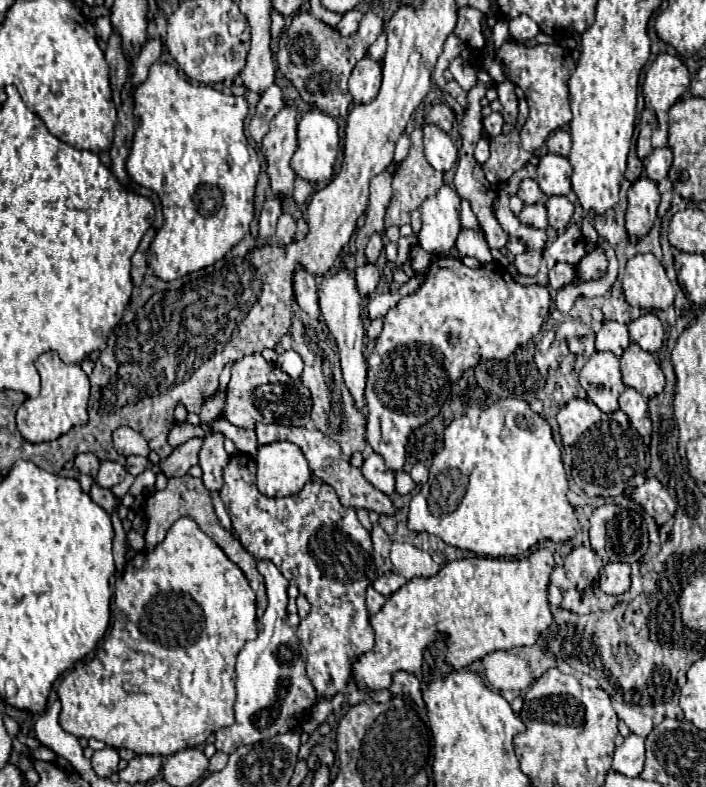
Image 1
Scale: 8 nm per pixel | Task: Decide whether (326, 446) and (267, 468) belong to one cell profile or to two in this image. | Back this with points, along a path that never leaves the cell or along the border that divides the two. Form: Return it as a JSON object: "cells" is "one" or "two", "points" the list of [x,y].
{"cells":"two","points":[[259,446],[267,445],[274,441],[291,441],[295,443],[306,456],[313,476]]}

